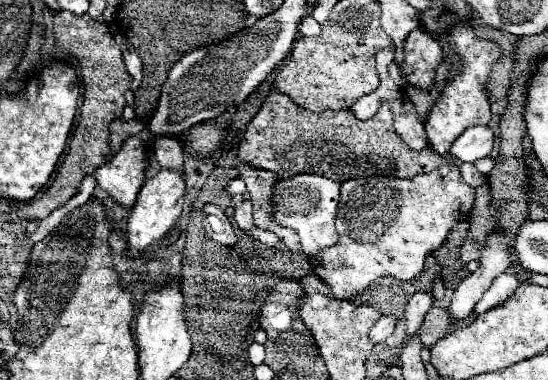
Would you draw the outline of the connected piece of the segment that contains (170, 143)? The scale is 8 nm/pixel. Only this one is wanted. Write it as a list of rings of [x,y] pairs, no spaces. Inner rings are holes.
[[[169,135],[155,137],[151,149],[153,149],[153,155],[155,155],[159,167],[177,169],[183,173],[183,151],[181,151],[177,137],[169,137]]]

